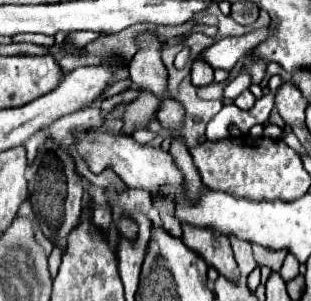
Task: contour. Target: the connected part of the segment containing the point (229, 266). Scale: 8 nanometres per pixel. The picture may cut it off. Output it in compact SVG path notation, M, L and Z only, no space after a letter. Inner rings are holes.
M183 224L183 242L199 252L209 266L215 266L219 274L229 276L229 280L237 280L237 264L233 258L233 250L229 238L221 232L213 232L211 228L197 228Z

